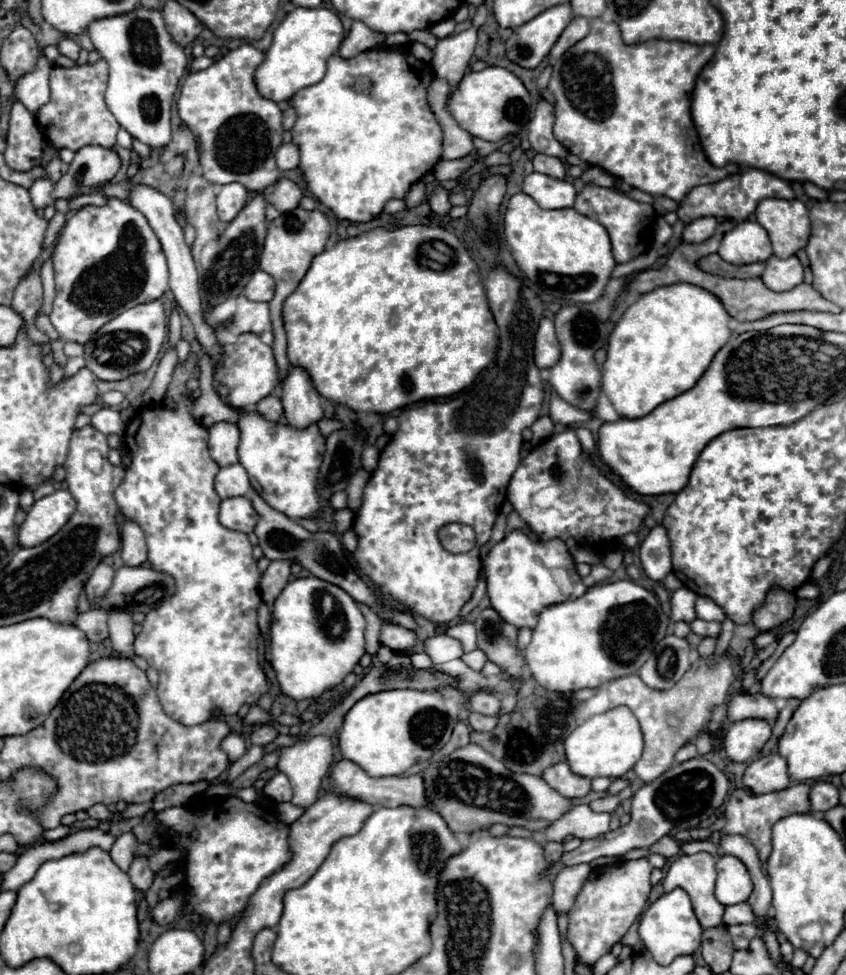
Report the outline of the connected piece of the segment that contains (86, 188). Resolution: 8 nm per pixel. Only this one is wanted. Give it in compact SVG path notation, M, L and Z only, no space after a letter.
M84 146L70 162L70 170L54 184L54 196L70 200L78 194L88 194L92 188L110 182L120 170L122 160L112 148Z

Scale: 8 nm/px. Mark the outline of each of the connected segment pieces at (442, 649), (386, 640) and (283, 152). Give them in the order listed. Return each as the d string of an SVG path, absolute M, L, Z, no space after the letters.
M436 634L436 636L428 638L428 640L424 640L424 652L430 654L434 664L448 662L448 660L460 658L464 654L460 642L450 638L450 636L446 636L446 634Z
M382 624L380 630L380 642L396 652L402 652L406 648L410 648L416 642L416 636L412 630L406 630L404 626L396 626L396 624Z
M290 142L290 144L282 144L276 152L276 164L280 170L292 170L298 166L298 148Z

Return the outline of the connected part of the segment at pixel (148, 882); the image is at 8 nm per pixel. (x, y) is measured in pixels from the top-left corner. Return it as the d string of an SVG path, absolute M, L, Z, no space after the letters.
M134 858L132 866L130 866L130 870L128 870L128 876L130 876L130 882L134 884L136 890L148 892L148 888L152 886L156 874L150 870L146 858Z

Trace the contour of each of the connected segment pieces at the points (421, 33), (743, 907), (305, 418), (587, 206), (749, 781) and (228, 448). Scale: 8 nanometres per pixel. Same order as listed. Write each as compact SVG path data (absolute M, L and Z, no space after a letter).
M412 30L412 32L408 32L408 38L410 38L410 40L420 40L420 42L426 44L428 48L434 48L436 42L438 42L438 38L436 38L430 30Z
M746 902L734 904L734 906L726 906L724 924L728 924L728 926L730 924L754 924L754 912Z
M292 368L282 386L284 416L292 428L308 428L324 418L320 394L302 368Z
M586 186L578 198L576 198L576 204L574 208L600 222L608 234L610 234L610 242L612 242L612 254L614 254L614 260L616 262L630 262L634 258L638 258L640 254L644 254L648 250L648 240L650 240L650 216L654 216L654 210L650 204L642 204L642 202L636 202L632 200L630 196L626 194L620 194L616 190L610 190L610 188L600 188L600 186Z
M768 754L748 764L744 774L744 786L754 794L766 794L784 790L792 784L788 776L788 762L780 754Z
M220 422L208 428L210 432L210 456L218 462L218 466L236 464L236 448L240 444L240 430L236 424Z

